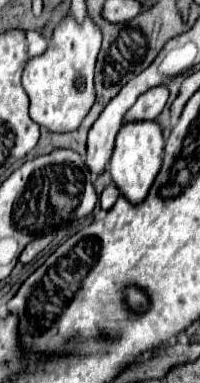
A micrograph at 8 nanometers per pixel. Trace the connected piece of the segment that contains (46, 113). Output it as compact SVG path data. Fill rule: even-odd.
M70 16L54 30L48 50L26 64L22 84L30 98L30 118L40 124L40 128L48 132L74 132L90 112L96 98L94 66L100 42L100 28L94 26L88 16L82 26Z

